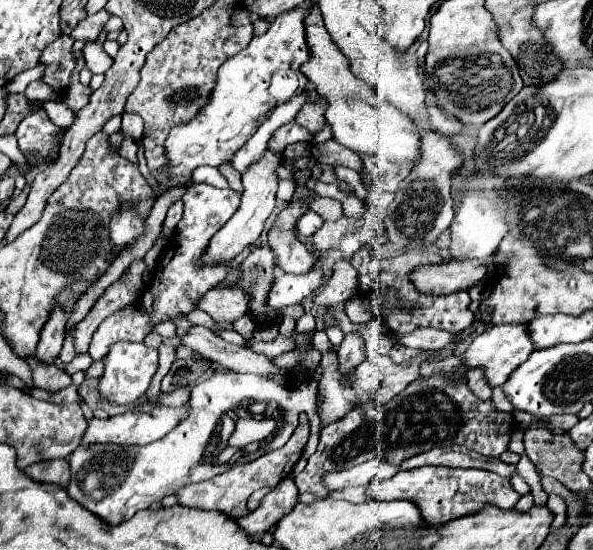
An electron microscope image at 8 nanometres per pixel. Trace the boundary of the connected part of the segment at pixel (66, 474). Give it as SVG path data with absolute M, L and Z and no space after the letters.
M56 460L56 462L40 462L32 464L30 468L24 470L24 474L34 480L34 482L44 482L44 484L58 484L62 488L68 486L70 480L70 466L66 460Z

